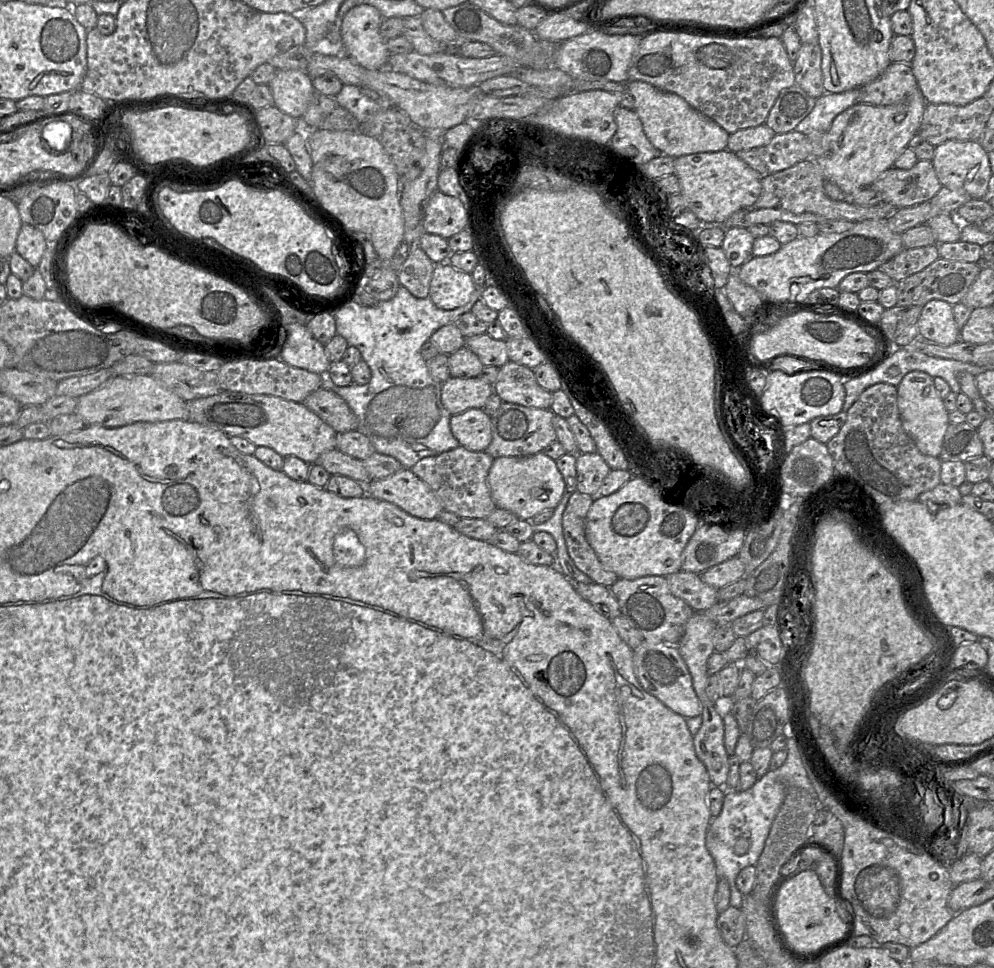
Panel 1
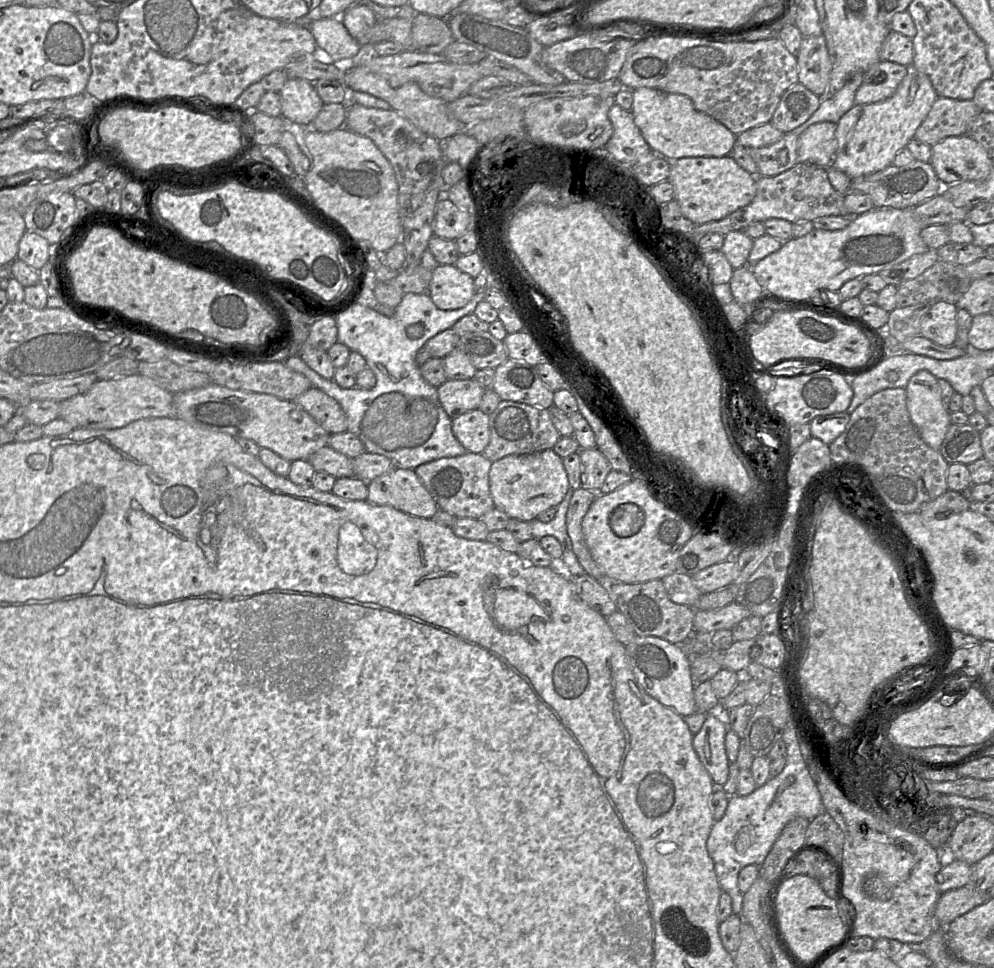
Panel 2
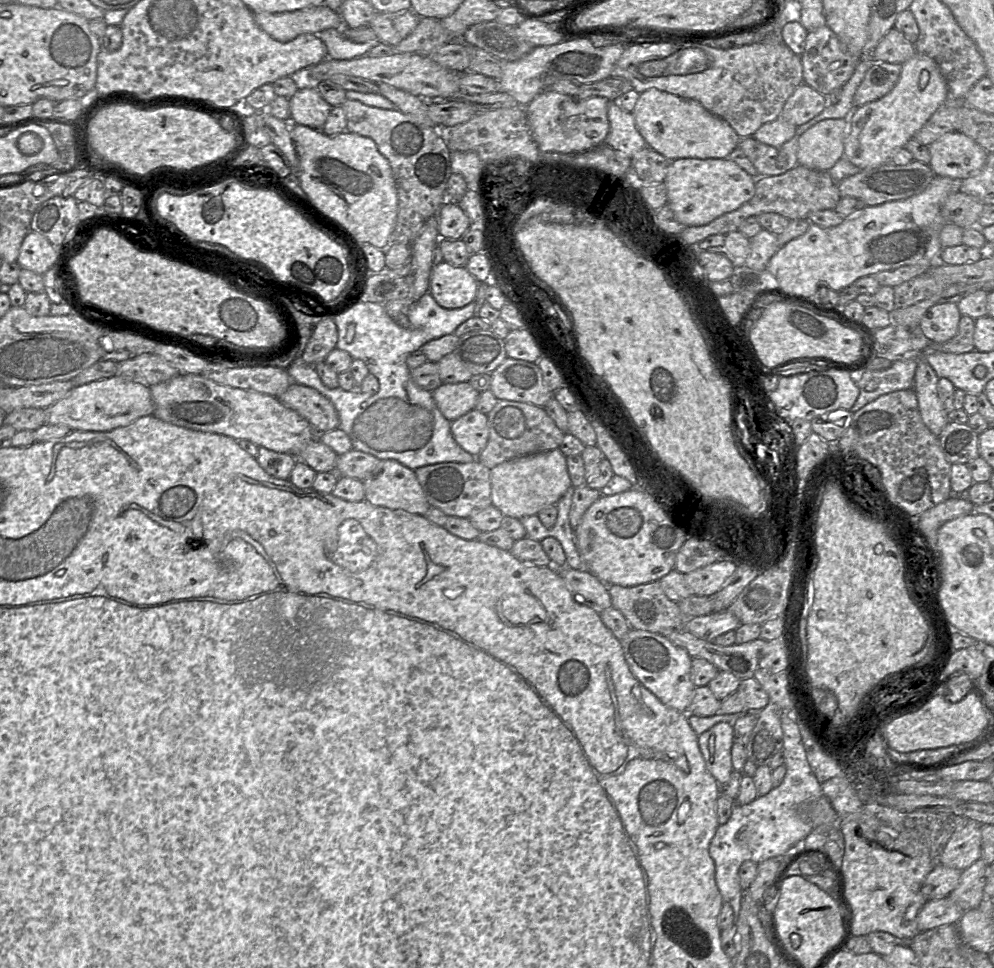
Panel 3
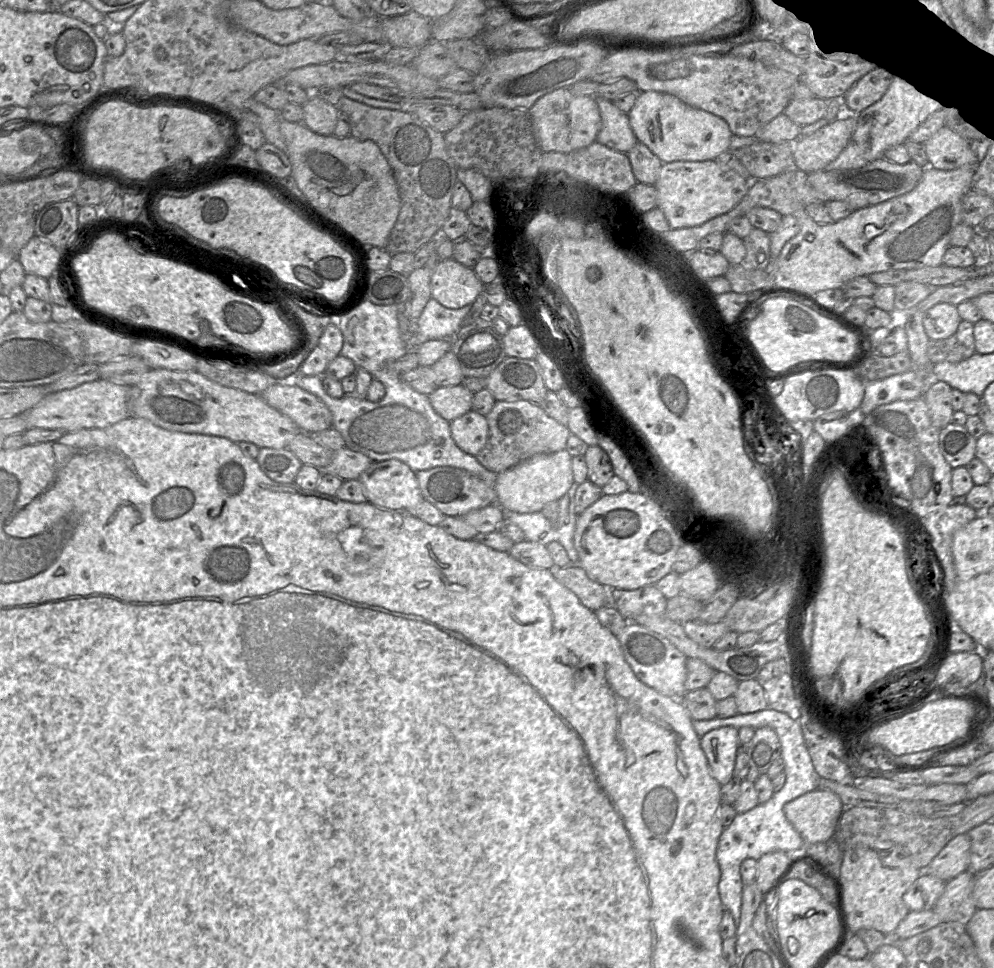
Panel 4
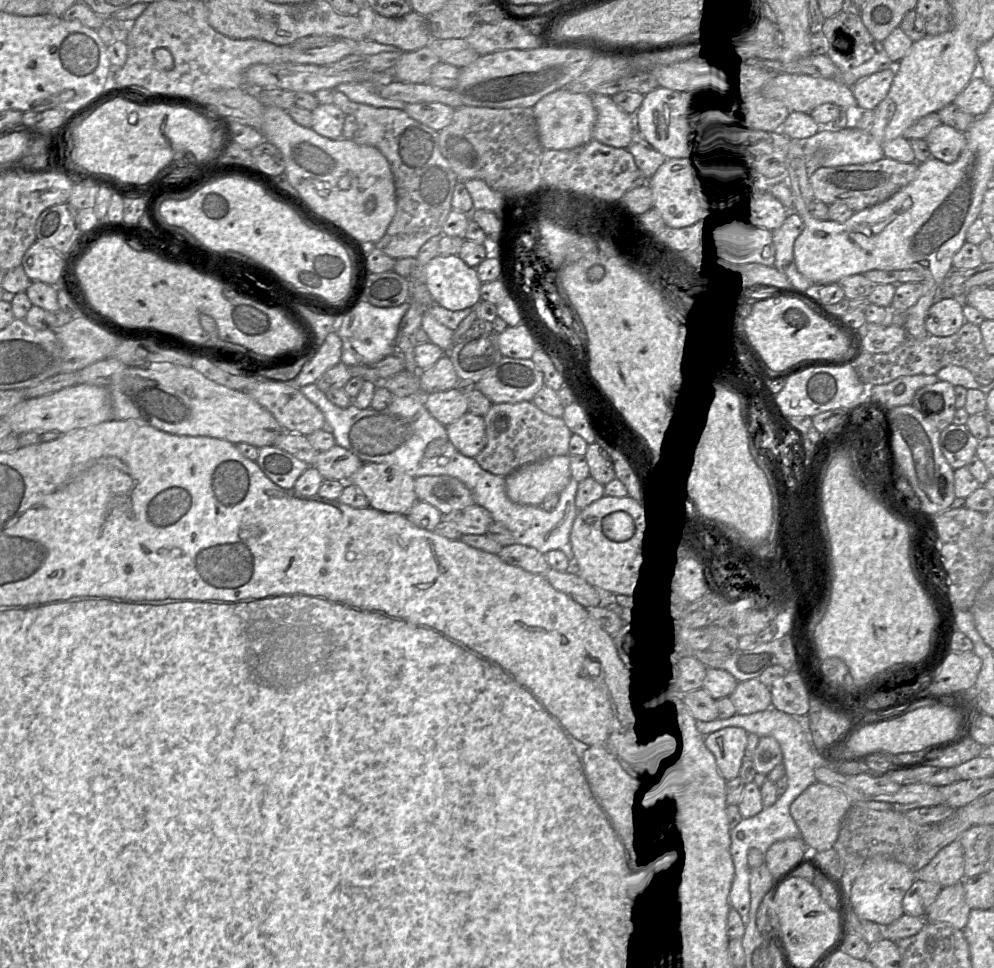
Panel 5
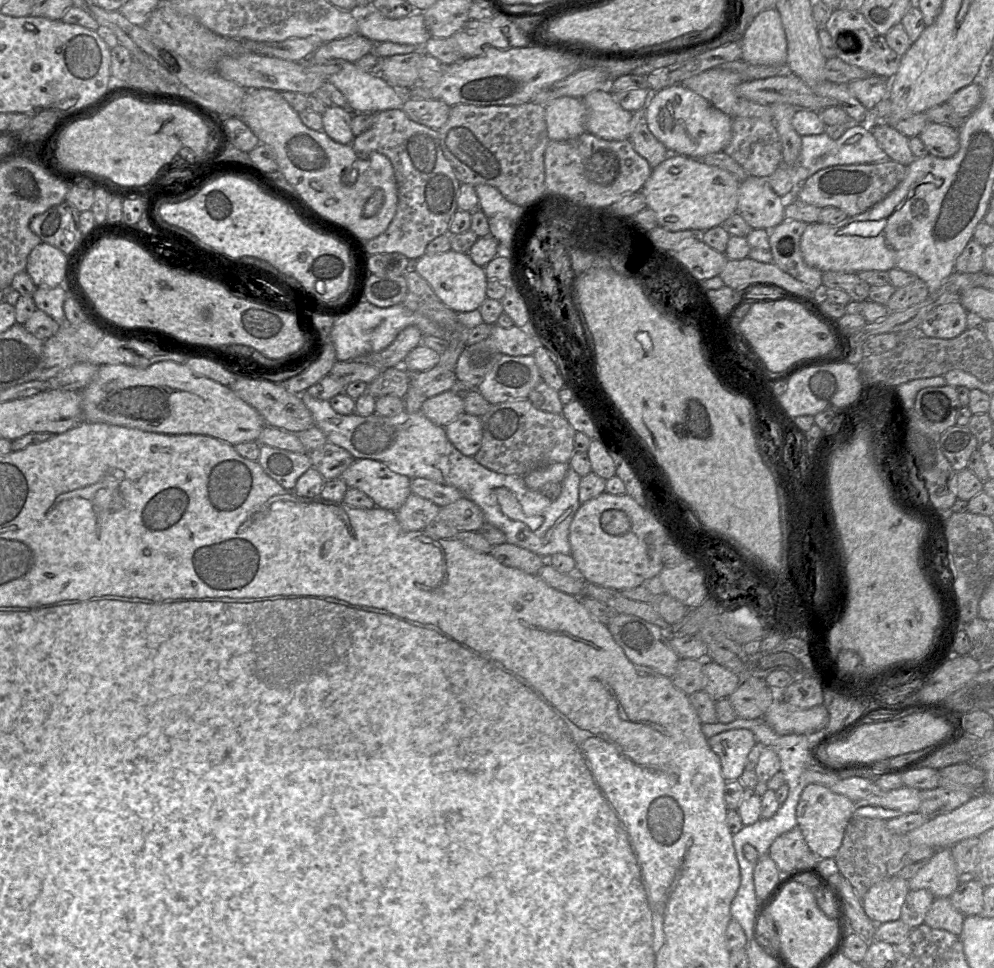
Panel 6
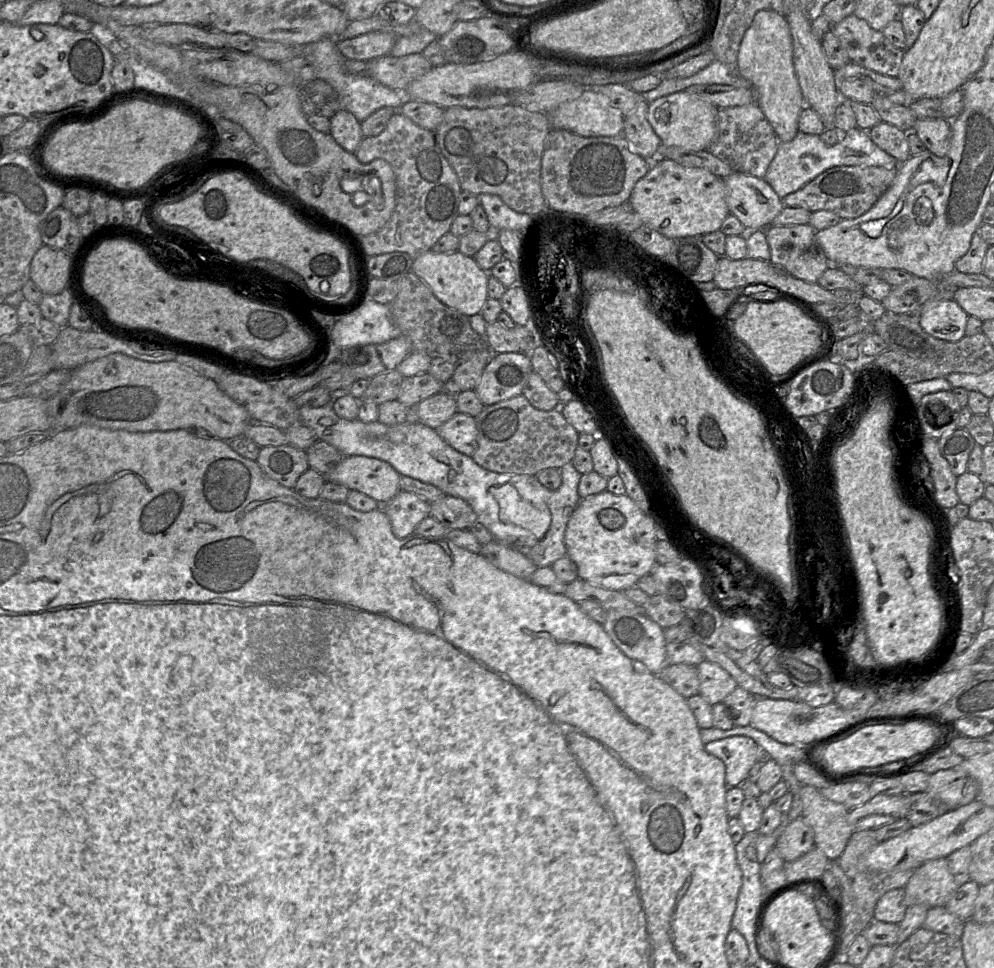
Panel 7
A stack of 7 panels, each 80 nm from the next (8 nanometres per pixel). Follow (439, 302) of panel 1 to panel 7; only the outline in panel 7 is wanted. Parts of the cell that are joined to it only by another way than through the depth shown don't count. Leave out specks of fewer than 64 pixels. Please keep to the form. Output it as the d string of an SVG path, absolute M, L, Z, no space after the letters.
M427 251L413 260L411 271L425 282L443 304L467 316L480 313L488 299L489 273L482 270L473 257L459 251L445 253Z

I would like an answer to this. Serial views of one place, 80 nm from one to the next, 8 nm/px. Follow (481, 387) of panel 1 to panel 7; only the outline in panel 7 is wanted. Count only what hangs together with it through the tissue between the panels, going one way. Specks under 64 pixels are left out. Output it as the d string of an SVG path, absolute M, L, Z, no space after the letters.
M437 393L416 406L418 422L438 429L457 412L456 400L444 393Z

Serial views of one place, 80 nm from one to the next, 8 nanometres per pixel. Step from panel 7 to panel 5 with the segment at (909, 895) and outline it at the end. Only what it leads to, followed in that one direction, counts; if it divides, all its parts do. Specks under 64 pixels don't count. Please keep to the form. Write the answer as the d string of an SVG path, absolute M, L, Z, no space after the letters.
M956 839L942 848L935 857L916 874L916 879L938 883L942 887L963 882L964 852L961 842Z

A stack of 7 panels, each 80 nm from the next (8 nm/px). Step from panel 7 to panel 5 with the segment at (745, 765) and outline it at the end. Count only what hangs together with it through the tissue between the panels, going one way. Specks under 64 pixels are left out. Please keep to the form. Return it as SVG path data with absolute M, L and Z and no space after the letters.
M726 727L704 738L706 748L715 758L717 768L726 781L739 775L747 738L748 732L741 727Z

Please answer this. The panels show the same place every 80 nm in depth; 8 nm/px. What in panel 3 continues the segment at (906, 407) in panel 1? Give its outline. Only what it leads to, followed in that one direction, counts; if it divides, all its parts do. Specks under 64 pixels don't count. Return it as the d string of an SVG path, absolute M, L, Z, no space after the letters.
M923 356L918 358L913 390L921 418L928 429L939 436L948 424L948 416L938 394L938 376Z

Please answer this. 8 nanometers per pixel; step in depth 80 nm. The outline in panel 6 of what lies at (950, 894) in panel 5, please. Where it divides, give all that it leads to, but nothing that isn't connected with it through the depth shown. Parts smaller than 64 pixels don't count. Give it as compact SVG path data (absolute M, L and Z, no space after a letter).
M949 897L935 898L924 923L931 928L949 931L960 936L965 916L958 911L951 903Z

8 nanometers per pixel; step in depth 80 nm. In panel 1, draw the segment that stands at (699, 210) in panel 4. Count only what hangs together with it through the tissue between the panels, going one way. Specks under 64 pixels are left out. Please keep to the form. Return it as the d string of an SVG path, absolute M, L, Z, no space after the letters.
M727 149L675 158L675 173L688 208L704 225L723 224L735 212L753 205L759 198L761 175Z

